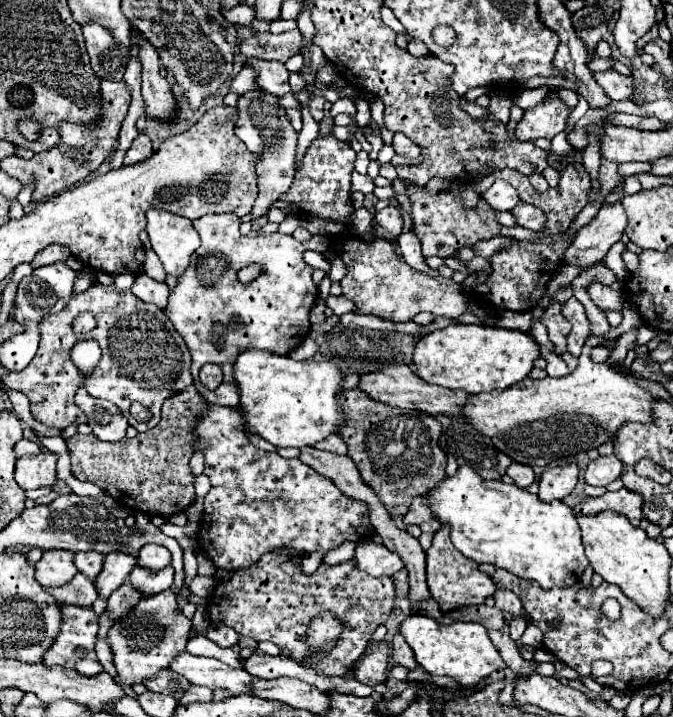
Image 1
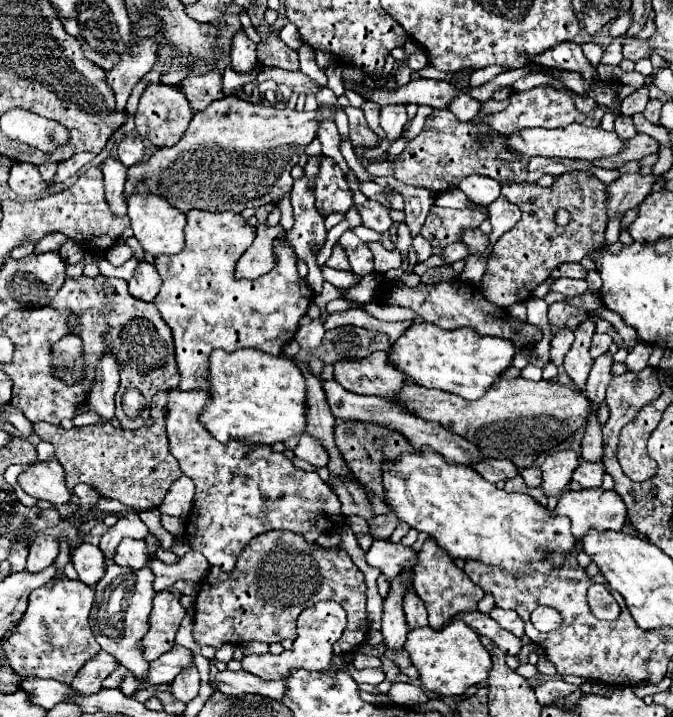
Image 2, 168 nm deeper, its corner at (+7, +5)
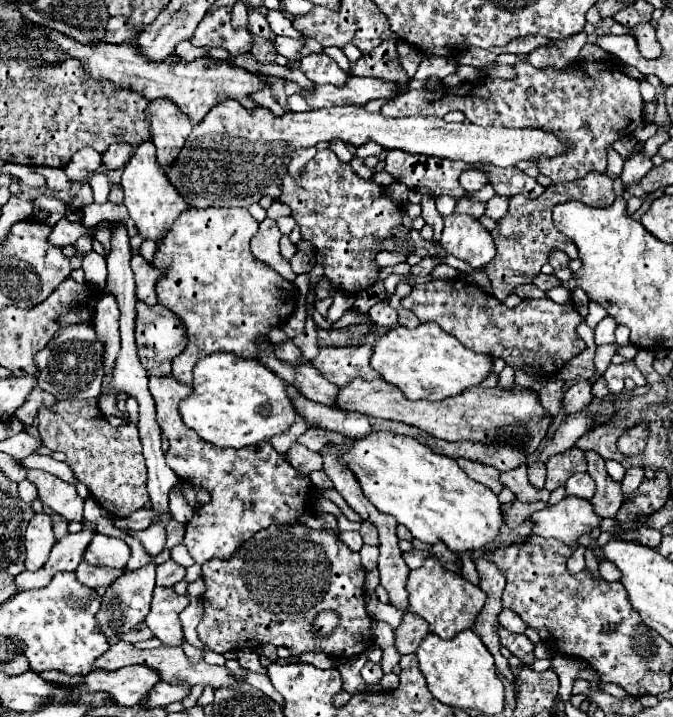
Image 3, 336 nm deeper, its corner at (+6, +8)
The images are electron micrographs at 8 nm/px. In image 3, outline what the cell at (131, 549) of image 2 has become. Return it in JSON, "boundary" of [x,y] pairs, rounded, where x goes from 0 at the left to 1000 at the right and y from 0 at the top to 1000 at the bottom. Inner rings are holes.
{"boundary":[[[141,745],[126,767],[126,784],[135,789],[162,789],[162,792],[186,792],[192,781],[192,762],[177,753],[156,745]]]}

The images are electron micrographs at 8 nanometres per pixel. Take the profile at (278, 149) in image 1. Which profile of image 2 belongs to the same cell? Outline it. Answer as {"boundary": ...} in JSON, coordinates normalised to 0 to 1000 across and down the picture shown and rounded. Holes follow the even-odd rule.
{"boundary":[[[386,286],[380,289],[380,303],[383,303],[383,319],[380,319],[380,333],[377,339],[366,347],[366,353],[354,361],[351,370],[351,389],[380,389],[407,372],[407,356],[404,356],[404,336],[413,328],[425,326],[419,314],[398,317],[395,303],[410,286]]]}

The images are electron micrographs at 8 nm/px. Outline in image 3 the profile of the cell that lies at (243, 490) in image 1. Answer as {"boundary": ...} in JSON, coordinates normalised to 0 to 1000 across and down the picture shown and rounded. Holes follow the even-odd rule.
{"boundary":[[[221,524],[221,547],[233,566],[233,589],[251,614],[251,628],[245,633],[248,650],[269,669],[278,669],[287,678],[305,681],[314,689],[314,700],[305,706],[296,706],[290,711],[287,722],[278,728],[278,742],[272,750],[272,759],[278,762],[284,778],[293,787],[302,787],[319,775],[340,778],[364,753],[370,753],[385,739],[391,739],[403,731],[441,731],[441,722],[447,717],[459,714],[456,700],[468,689],[468,681],[465,681],[459,664],[438,656],[397,614],[388,619],[358,625],[358,628],[334,628],[334,625],[311,622],[311,616],[299,614],[284,597],[278,597],[272,591],[272,586],[266,583],[266,575],[263,575],[266,558],[272,558],[275,552],[284,550],[284,538],[266,536],[257,524]]]}

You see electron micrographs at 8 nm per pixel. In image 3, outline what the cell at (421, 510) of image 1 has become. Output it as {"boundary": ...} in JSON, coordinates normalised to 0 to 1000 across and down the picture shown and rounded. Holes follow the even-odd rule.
{"boundary":[[[536,728],[536,739],[533,739],[533,745],[536,745],[536,750],[539,750],[542,759],[548,759],[548,762],[560,762],[560,736],[557,736],[554,731],[548,731],[548,728]]]}

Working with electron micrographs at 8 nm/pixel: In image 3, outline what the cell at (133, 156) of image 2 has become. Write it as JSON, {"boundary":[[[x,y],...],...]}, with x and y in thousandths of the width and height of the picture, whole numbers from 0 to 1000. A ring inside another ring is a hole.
{"boundary":[[[165,201],[153,215],[150,215],[150,226],[162,234],[162,237],[177,237],[183,234],[192,220],[198,215],[198,206],[192,201]]]}

